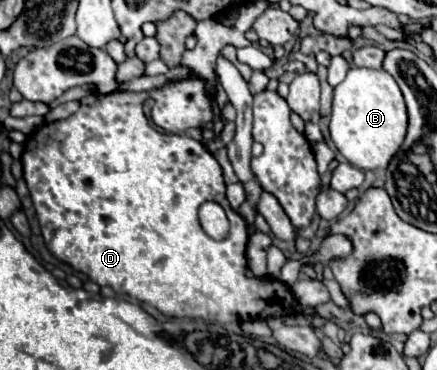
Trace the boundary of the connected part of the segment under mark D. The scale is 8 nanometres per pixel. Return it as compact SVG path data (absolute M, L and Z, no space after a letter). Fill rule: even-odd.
M188 79L184 83L170 83L149 92L116 91L102 95L92 105L80 105L80 109L68 119L46 123L28 135L21 156L23 179L28 185L35 213L38 213L48 251L62 263L88 275L100 287L108 285L116 293L154 305L166 317L204 319L224 325L298 311L312 313L312 307L302 307L284 283L270 277L256 279L250 273L244 257L248 231L244 227L244 219L240 219L226 201L226 183L214 155L190 137L162 133L148 123L142 103L152 99L158 91L180 93L180 87L192 93L192 101L206 103L206 109L212 109L212 99L205 94L204 81ZM204 201L214 201L226 209L230 221L228 239L214 241L200 227L198 207ZM268 301L272 301L278 311L264 311Z

